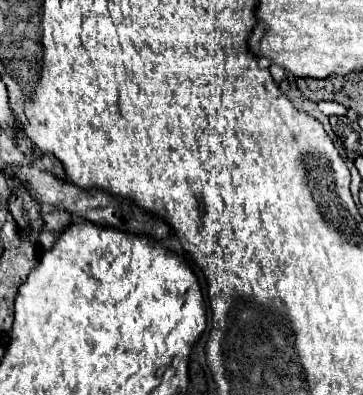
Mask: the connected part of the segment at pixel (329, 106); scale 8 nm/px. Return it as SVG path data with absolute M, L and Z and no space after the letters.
M318 102L318 108L326 116L342 116L342 114L346 114L346 108L342 104L338 104L338 102Z

